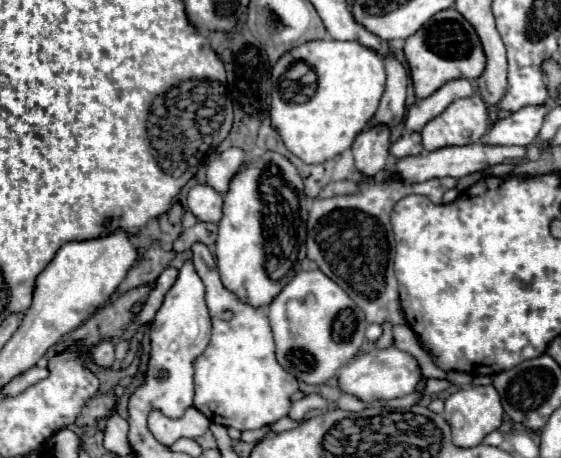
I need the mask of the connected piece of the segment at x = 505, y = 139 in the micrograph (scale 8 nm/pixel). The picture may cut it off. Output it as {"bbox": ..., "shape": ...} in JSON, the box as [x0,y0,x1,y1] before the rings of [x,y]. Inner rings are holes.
{"bbox":[482,108,544,146],"shape":[[[522,108],[498,120],[482,140],[488,146],[528,146],[540,132],[544,108]]]}

